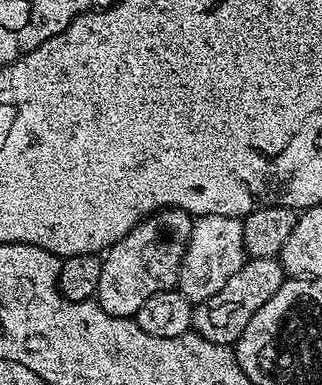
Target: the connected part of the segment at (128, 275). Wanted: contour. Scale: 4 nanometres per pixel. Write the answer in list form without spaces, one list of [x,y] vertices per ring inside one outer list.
[[[176,208],[155,210],[138,222],[135,228],[131,228],[131,232],[127,232],[127,236],[123,236],[123,240],[110,246],[101,263],[99,288],[95,295],[95,301],[98,306],[103,308],[103,312],[116,318],[133,318],[134,314],[139,312],[139,308],[155,293],[176,287],[177,275],[181,272],[181,261],[193,231],[194,221],[194,215],[189,214],[186,210]]]

